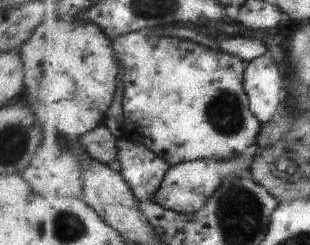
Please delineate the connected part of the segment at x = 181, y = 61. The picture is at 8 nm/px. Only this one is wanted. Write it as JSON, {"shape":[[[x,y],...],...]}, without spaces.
{"shape":[[[130,34],[130,36],[120,36],[116,40],[116,48],[118,48],[118,56],[122,58],[124,68],[123,78],[126,80],[126,98],[124,98],[123,106],[126,106],[126,120],[132,122],[136,126],[136,130],[142,134],[142,126],[144,126],[144,144],[153,150],[158,156],[164,160],[170,160],[172,166],[182,163],[198,160],[212,160],[221,159],[222,157],[242,157],[252,144],[256,144],[260,132],[262,132],[262,124],[264,124],[255,114],[251,107],[251,100],[249,92],[246,90],[246,71],[249,63],[242,60],[239,56],[226,53],[222,50],[212,50],[211,48],[204,48],[204,45],[196,44],[189,40],[180,40],[180,38],[160,38],[160,36],[152,36],[148,40],[148,36],[144,34]]]}

